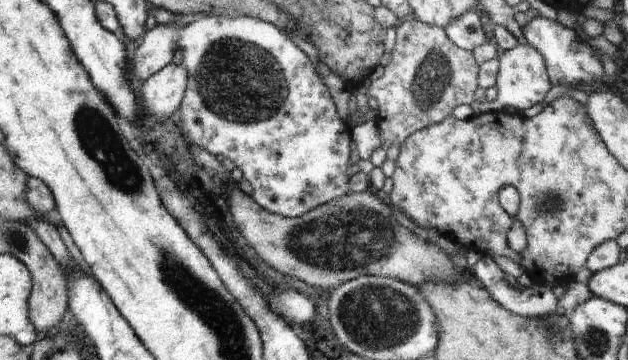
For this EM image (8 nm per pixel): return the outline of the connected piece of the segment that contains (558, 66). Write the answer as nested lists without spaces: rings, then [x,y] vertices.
[[[534,17],[522,28],[526,44],[533,46],[545,59],[547,75],[551,80],[551,85],[569,85],[577,82],[594,84],[593,82],[606,83],[607,77],[601,60],[597,54],[592,54],[592,48],[586,43],[576,40],[576,32],[572,28],[565,28],[555,20]]]

